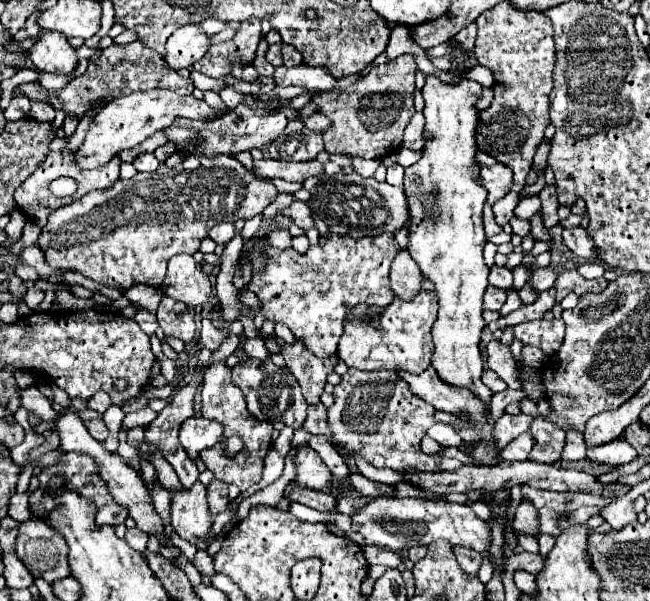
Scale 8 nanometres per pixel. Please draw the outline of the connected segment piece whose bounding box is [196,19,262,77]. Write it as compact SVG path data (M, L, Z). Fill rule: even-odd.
M248 19L242 23L232 41L212 45L210 51L196 63L196 71L208 77L226 77L230 75L234 63L250 65L254 61L260 39L260 19Z

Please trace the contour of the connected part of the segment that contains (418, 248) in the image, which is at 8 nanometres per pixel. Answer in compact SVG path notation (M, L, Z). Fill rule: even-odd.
M428 75L422 89L426 129L434 139L424 143L422 159L406 169L404 191L410 205L408 251L418 263L422 275L430 279L438 295L438 319L432 327L434 355L432 367L440 379L454 387L472 391L490 407L492 391L482 383L484 361L480 353L480 333L486 325L482 317L482 295L488 287L490 269L484 263L482 249L486 235L482 227L482 205L486 189L478 183L476 155L476 125L478 111L474 103L480 99L482 85L462 79L456 85L446 85L438 77Z

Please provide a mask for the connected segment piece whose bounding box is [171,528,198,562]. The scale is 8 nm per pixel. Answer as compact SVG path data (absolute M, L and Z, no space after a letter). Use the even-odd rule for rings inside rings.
M174 528L171 533L171 538L172 538L173 545L178 547L181 550L181 553L185 555L188 558L188 560L193 562L194 556L198 548L195 545L192 545L187 541L182 540L182 538L179 535L176 535Z

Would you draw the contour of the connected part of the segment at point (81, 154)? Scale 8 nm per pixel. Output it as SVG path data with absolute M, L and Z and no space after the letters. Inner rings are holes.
M152 89L152 91L138 91L130 93L126 97L110 101L100 113L94 115L90 129L74 153L76 165L80 169L96 169L102 167L102 163L108 163L112 157L120 155L126 149L132 149L140 145L144 139L152 137L156 131L162 131L172 125L176 117L186 117L186 119L216 119L214 109L208 107L208 103L198 101L194 95L182 97L174 91L166 89Z

